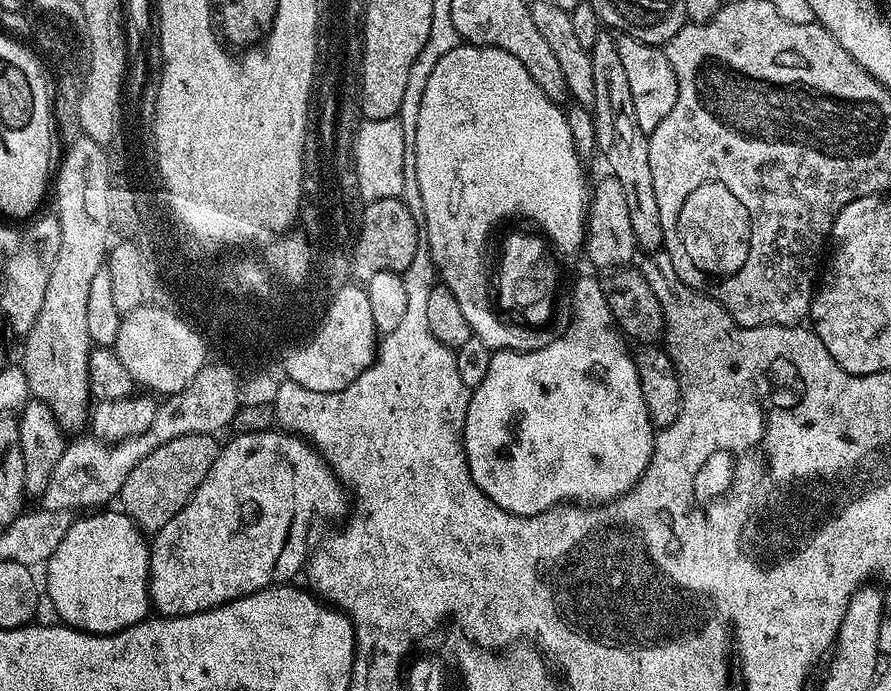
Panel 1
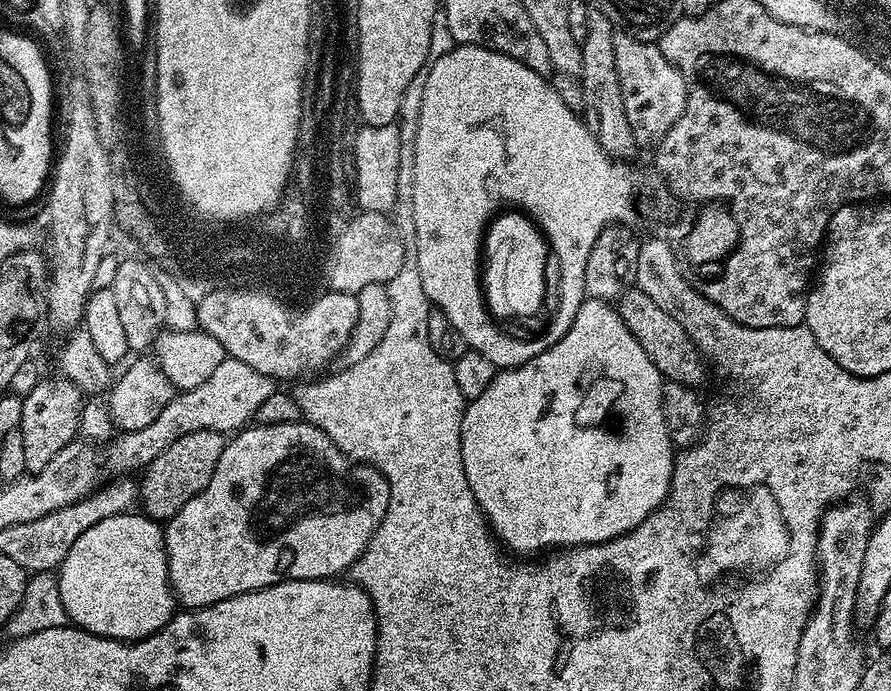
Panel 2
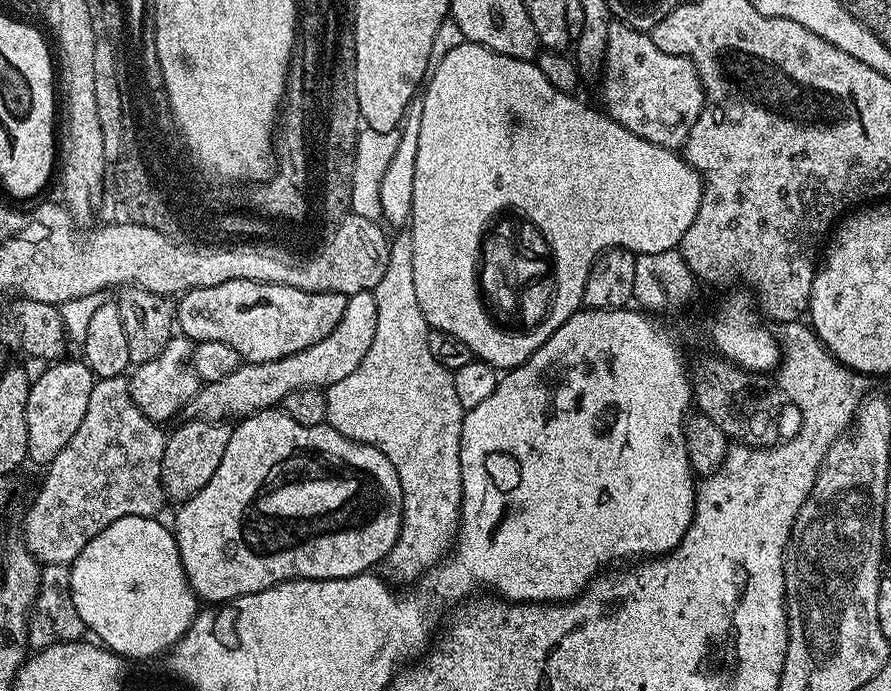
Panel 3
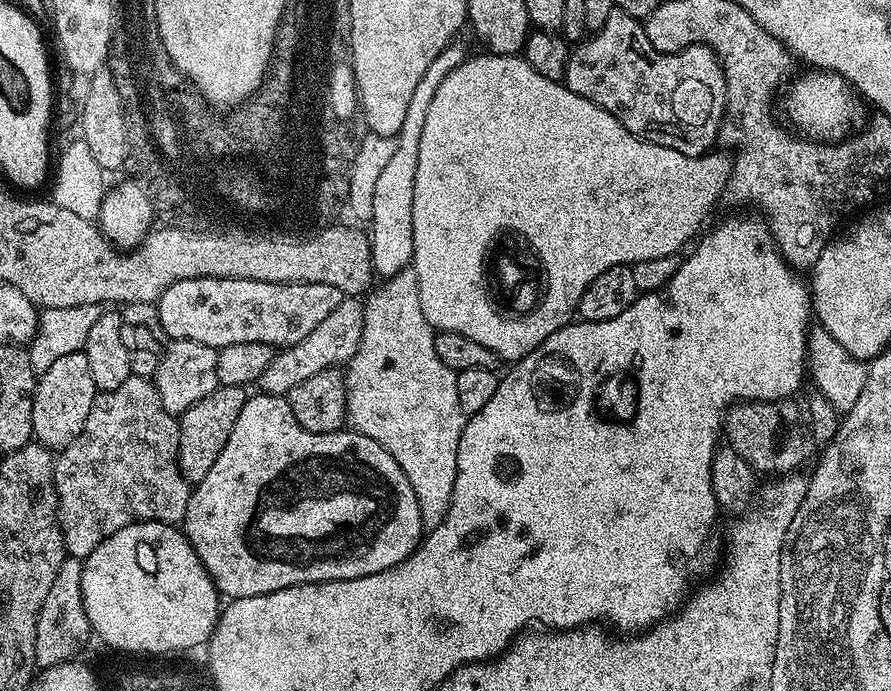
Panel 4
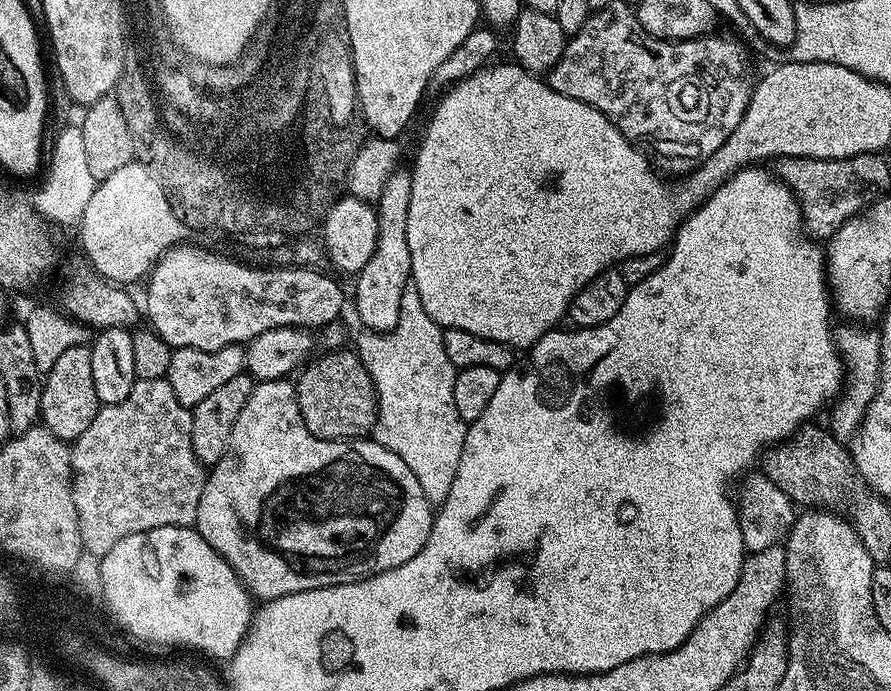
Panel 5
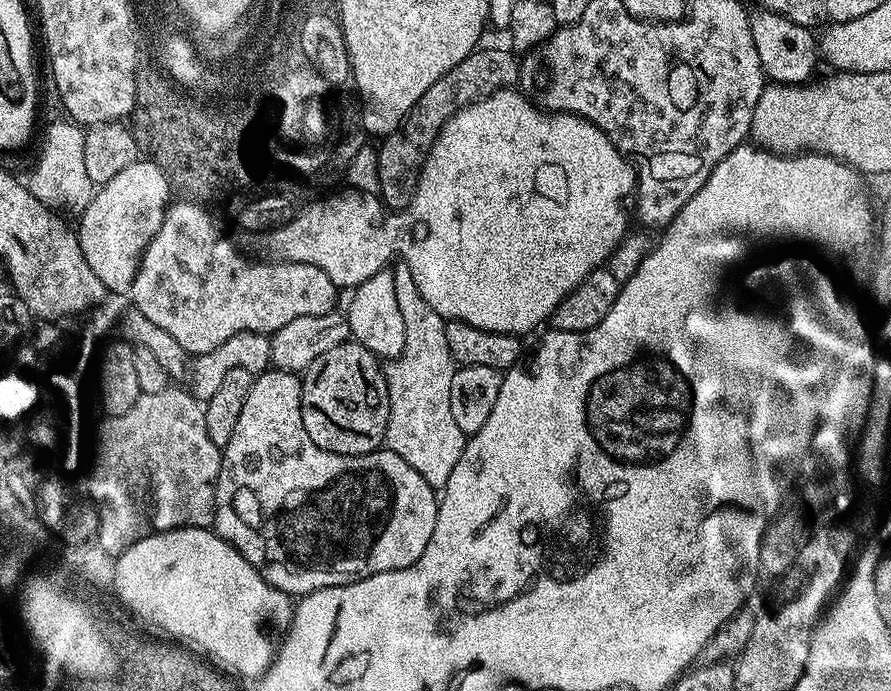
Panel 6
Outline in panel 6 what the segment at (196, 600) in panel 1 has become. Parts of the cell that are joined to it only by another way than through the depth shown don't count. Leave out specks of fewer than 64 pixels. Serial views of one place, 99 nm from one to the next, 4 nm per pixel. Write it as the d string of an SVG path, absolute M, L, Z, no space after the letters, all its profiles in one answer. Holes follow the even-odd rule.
M269 370L259 373L253 379L250 394L246 394L246 403L242 405L242 414L238 414L238 423L234 425L234 434L230 434L230 442L226 442L222 449L220 473L216 483L216 513L212 519L212 528L215 532L223 540L230 542L230 546L234 546L234 550L238 550L238 554L242 554L242 558L246 558L246 562L250 562L250 566L254 566L254 570L258 570L258 574L266 578L271 588L282 590L293 598L308 596L314 590L352 584L374 574L402 570L418 562L422 550L426 550L426 542L430 542L430 534L434 534L434 522L438 518L437 489L430 487L426 478L422 478L422 474L418 474L418 470L414 470L414 466L410 466L410 462L406 462L398 454L377 450L361 456L347 456L319 449L306 434L306 427L302 422L300 385L301 377L295 372Z

